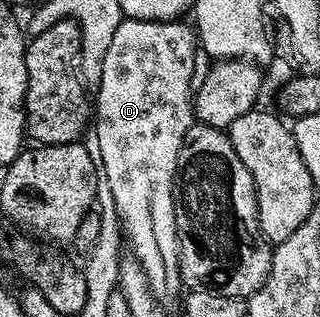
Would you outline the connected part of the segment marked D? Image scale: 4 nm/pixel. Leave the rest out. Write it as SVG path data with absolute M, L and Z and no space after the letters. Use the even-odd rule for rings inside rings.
M124 18L118 24L118 30L114 34L114 40L106 51L102 60L102 76L94 94L94 133L97 136L98 146L95 153L98 155L98 166L102 171L103 181L110 188L112 199L116 205L116 216L120 219L123 237L132 245L131 257L138 260L142 272L146 272L146 280L150 284L152 294L161 300L172 298L182 290L180 281L180 241L176 231L176 161L178 152L182 148L182 140L186 140L186 132L194 125L194 78L192 82L192 69L196 66L196 54L198 55L198 39L196 31L187 21L173 20L171 22L155 22L154 20L138 20L137 18Z

